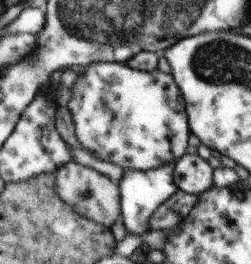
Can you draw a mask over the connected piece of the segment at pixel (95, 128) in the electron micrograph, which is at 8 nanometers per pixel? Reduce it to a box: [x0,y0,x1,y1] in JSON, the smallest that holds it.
[68,62,189,176]

